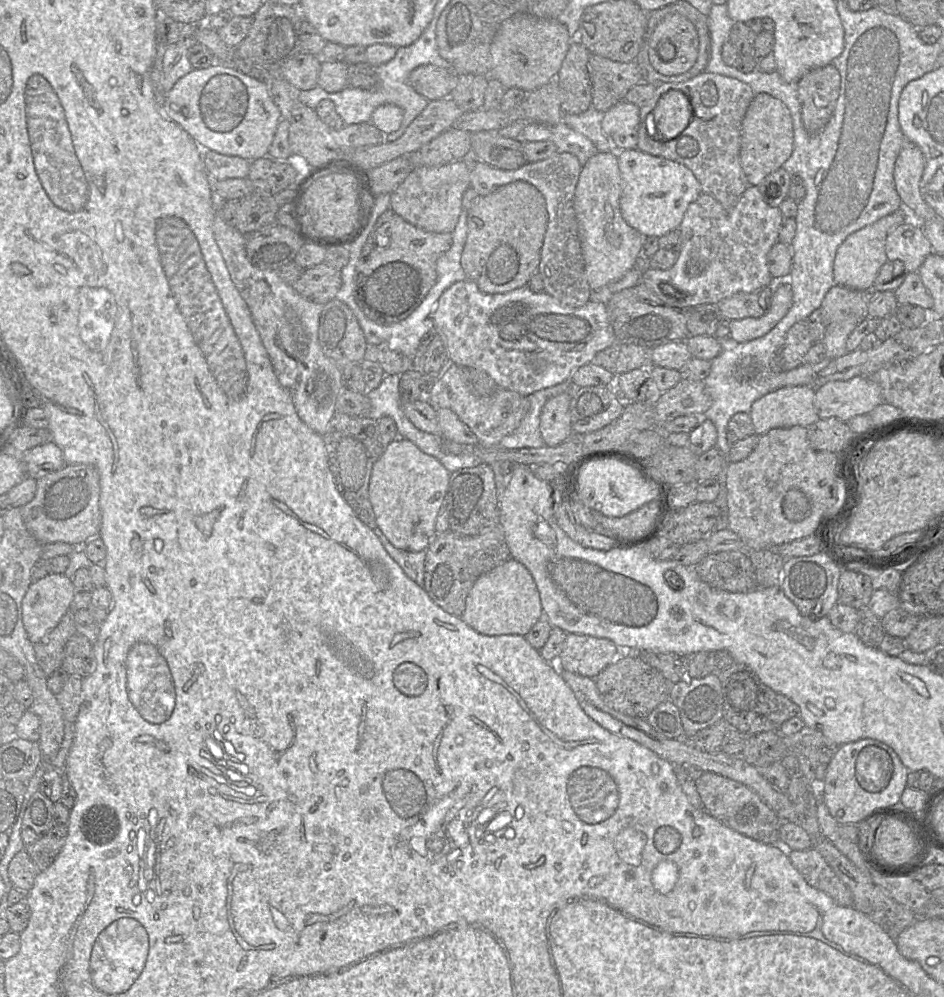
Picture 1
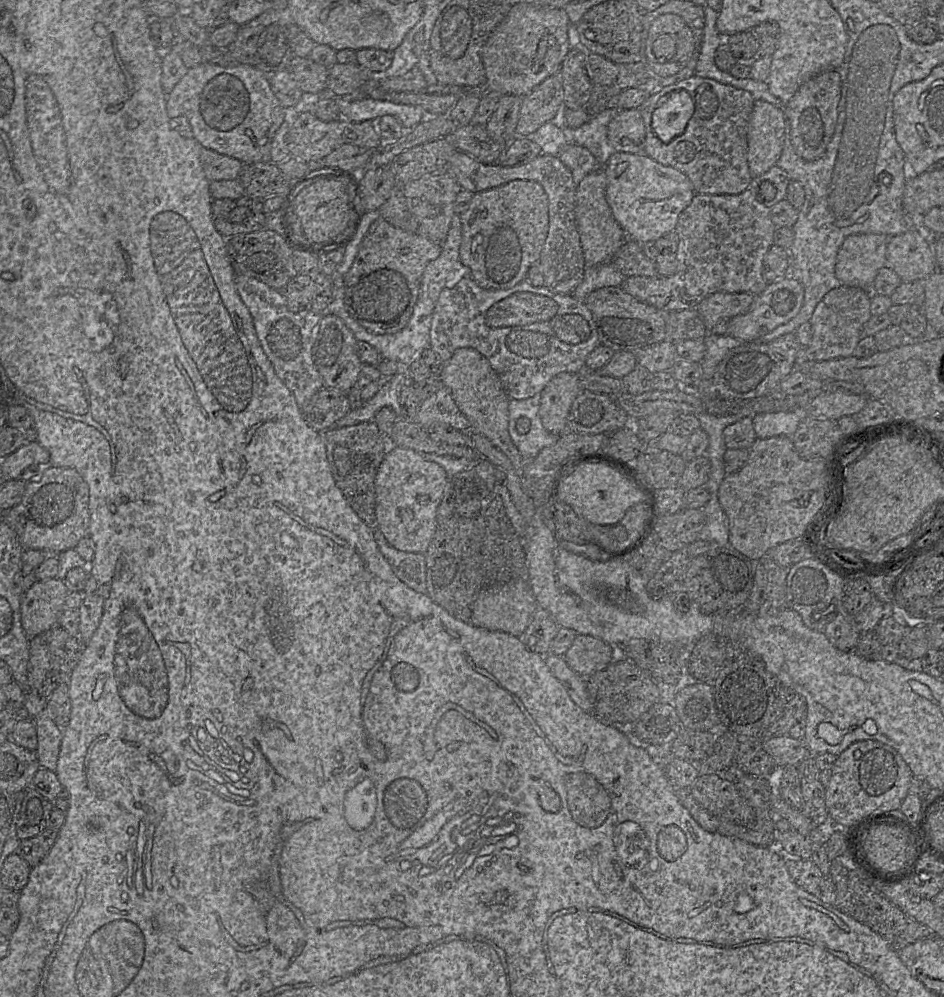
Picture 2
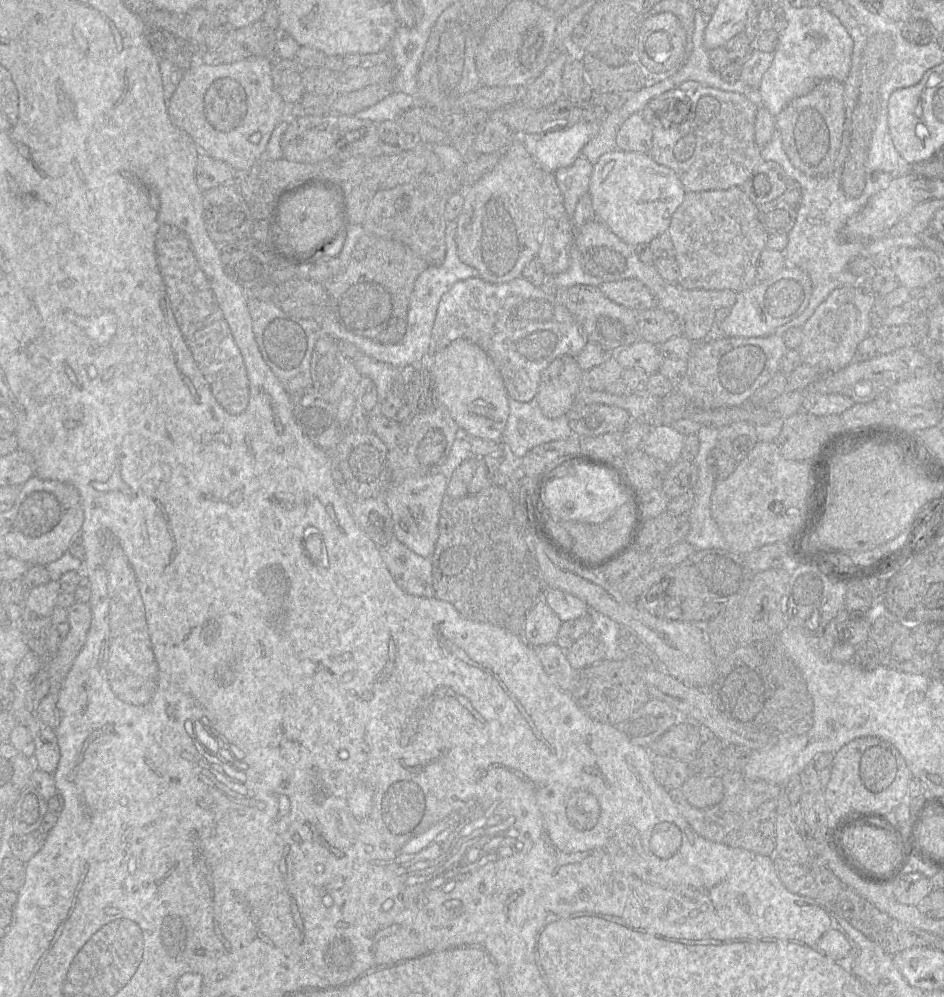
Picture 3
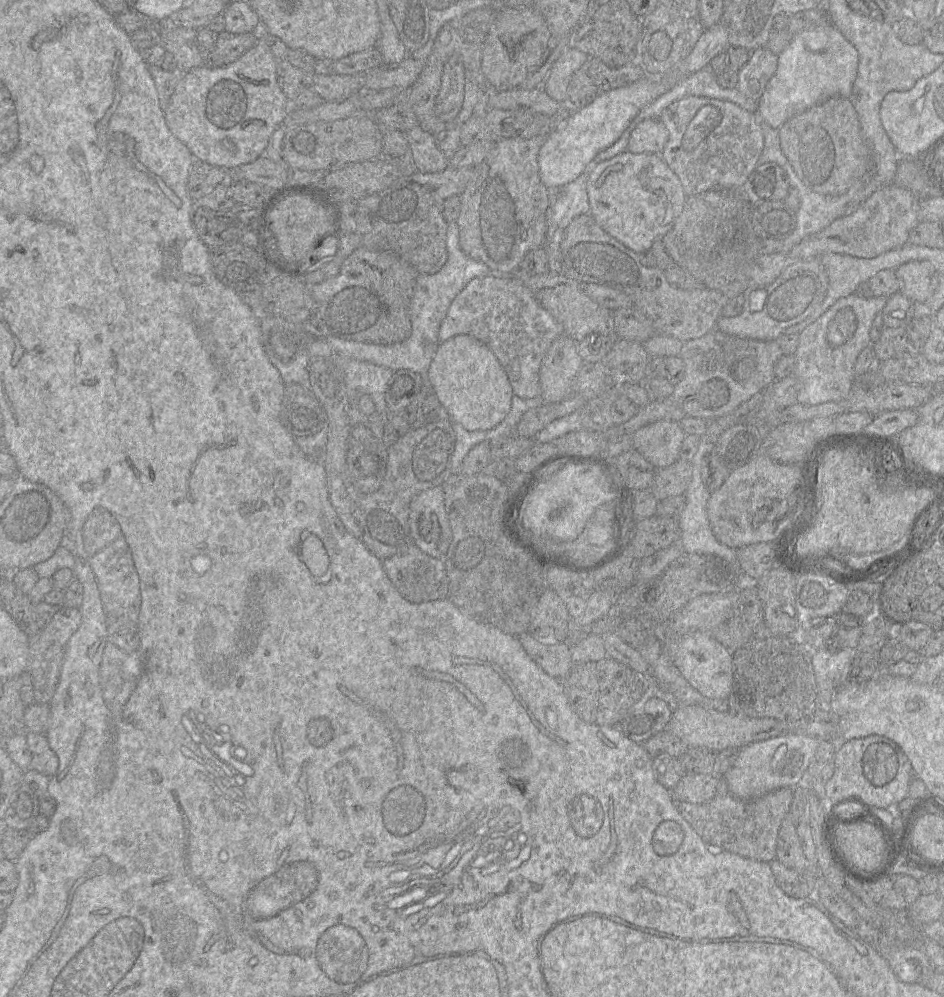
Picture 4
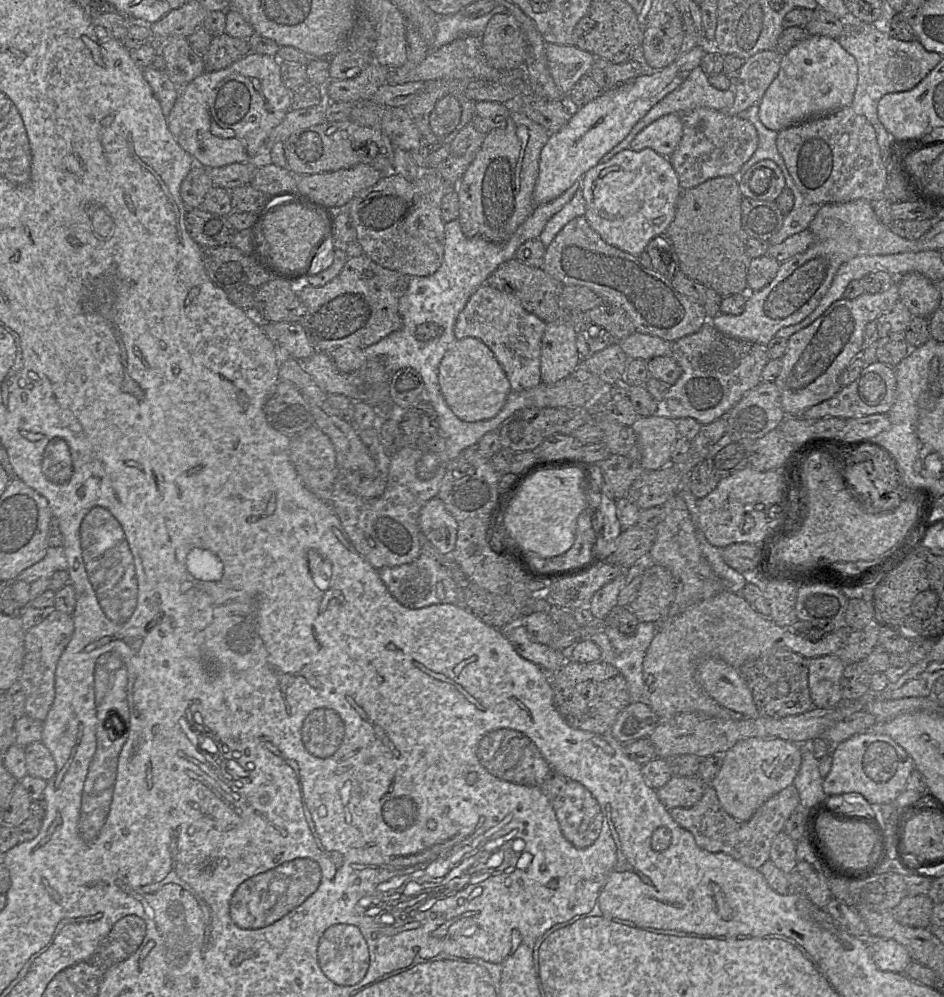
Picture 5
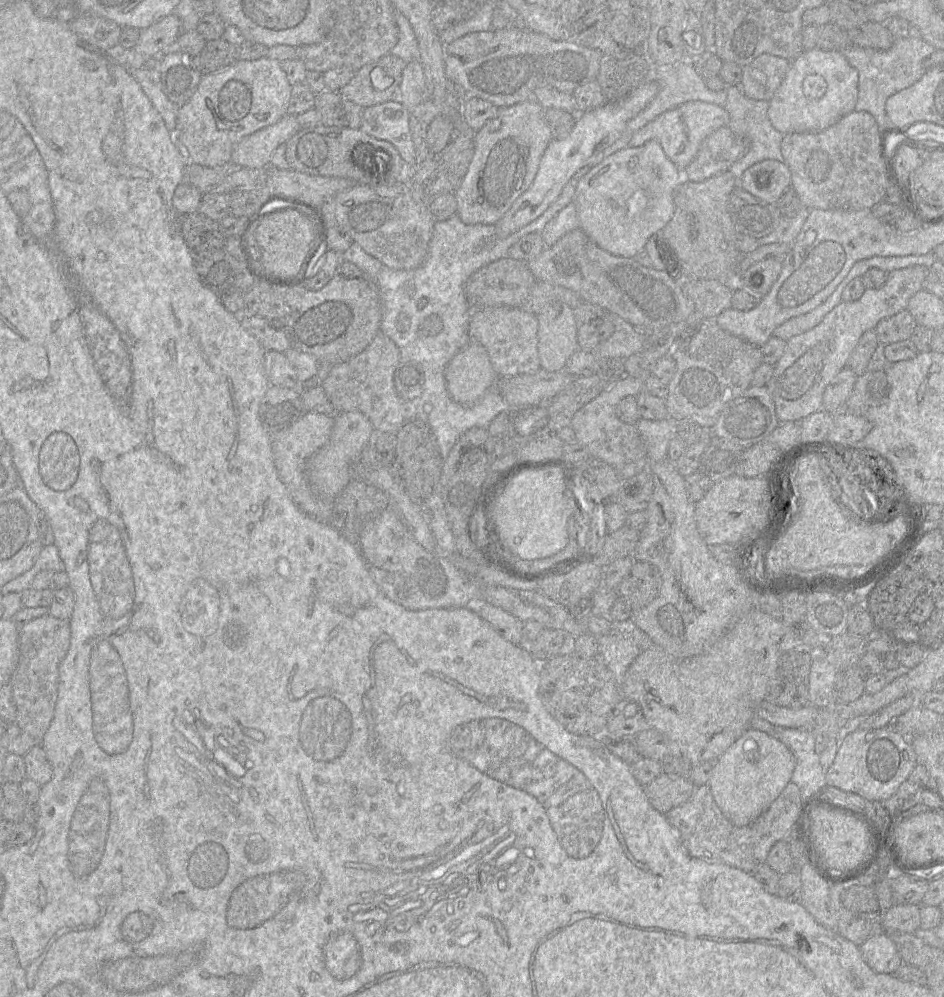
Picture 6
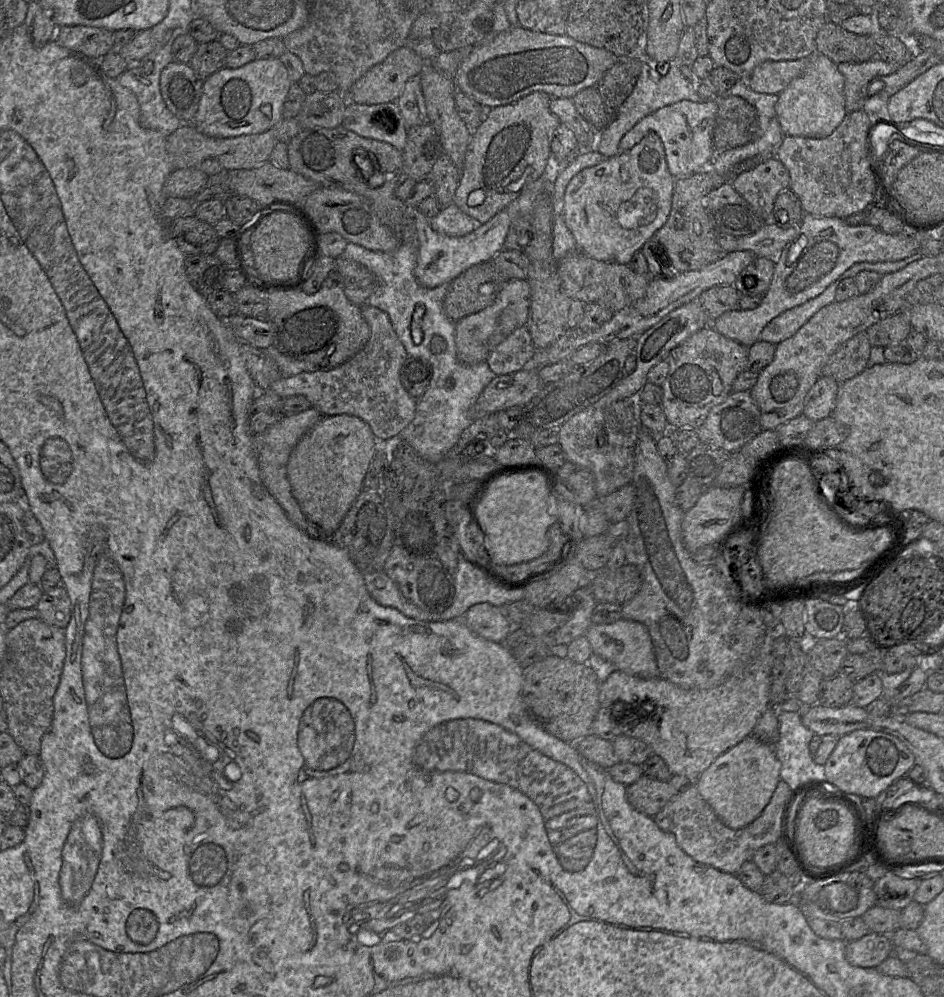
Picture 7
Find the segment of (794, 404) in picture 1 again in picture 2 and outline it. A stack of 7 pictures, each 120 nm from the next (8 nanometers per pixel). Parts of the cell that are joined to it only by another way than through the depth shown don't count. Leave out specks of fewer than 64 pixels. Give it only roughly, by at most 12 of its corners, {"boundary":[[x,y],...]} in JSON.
{"boundary":[[806,408],[758,413],[752,418],[757,438],[791,437]]}

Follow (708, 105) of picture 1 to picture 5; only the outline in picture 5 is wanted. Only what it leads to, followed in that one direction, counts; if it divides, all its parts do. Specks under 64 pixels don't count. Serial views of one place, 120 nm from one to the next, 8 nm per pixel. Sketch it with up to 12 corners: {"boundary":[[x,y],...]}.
{"boundary":[[682,117],[669,157],[682,190],[738,176],[758,148],[748,119]]}

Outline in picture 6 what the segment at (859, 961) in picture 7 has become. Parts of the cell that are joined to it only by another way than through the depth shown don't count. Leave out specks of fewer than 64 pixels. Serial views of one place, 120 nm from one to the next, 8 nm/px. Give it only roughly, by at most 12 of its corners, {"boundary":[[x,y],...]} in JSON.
{"boundary":[[884,930],[859,947],[877,972],[894,974],[903,963]]}

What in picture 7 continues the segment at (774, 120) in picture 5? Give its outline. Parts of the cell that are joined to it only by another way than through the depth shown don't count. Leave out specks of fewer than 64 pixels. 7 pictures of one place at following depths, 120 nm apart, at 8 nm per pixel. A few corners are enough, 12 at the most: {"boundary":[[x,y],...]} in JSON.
{"boundary":[[816,53],[778,95],[785,136],[821,139],[847,115],[837,64]]}

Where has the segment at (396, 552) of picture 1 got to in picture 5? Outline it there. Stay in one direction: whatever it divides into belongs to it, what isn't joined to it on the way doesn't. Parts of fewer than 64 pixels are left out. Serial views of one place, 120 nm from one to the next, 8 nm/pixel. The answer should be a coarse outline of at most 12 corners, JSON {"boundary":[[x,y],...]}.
{"boundary":[[424,554],[380,568],[405,607],[463,605],[449,571]]}

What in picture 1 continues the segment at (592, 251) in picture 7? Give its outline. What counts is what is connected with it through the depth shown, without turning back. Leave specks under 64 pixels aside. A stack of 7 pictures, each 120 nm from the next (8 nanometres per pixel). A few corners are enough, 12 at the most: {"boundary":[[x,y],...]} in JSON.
{"boundary":[[619,151],[620,209],[644,237],[679,229],[702,187],[686,166]]}

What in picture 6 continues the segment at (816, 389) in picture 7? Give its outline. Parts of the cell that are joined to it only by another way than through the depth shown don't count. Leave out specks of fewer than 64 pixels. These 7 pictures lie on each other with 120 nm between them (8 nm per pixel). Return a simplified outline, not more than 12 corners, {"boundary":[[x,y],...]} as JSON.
{"boundary":[[843,367],[827,385],[822,409],[843,411],[856,374]]}

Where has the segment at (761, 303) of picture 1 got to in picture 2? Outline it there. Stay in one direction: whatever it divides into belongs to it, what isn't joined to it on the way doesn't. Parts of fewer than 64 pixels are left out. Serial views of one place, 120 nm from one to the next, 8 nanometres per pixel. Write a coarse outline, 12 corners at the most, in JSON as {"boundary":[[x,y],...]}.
{"boundary":[[717,292],[695,307],[708,331],[745,314],[748,293]]}

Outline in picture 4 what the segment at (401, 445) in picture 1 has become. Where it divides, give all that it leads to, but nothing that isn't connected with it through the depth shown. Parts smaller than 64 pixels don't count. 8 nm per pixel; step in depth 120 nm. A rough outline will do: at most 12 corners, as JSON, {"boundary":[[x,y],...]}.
{"boundary":[[442,486],[410,503],[413,544],[443,558],[452,541]]}

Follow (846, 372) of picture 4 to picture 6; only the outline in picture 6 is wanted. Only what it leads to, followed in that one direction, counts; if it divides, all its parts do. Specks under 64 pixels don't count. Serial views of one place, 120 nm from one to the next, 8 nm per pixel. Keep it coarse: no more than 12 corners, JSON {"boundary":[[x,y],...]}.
{"boundary":[[928,269],[888,272],[786,342],[766,385],[779,423],[822,409],[862,334],[907,309]]}

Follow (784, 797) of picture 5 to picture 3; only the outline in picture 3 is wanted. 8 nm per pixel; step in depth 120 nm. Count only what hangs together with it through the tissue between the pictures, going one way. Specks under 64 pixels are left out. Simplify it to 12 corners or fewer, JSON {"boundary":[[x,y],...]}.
{"boundary":[[723,771],[719,803],[677,809],[707,840],[774,857],[781,786]]}

